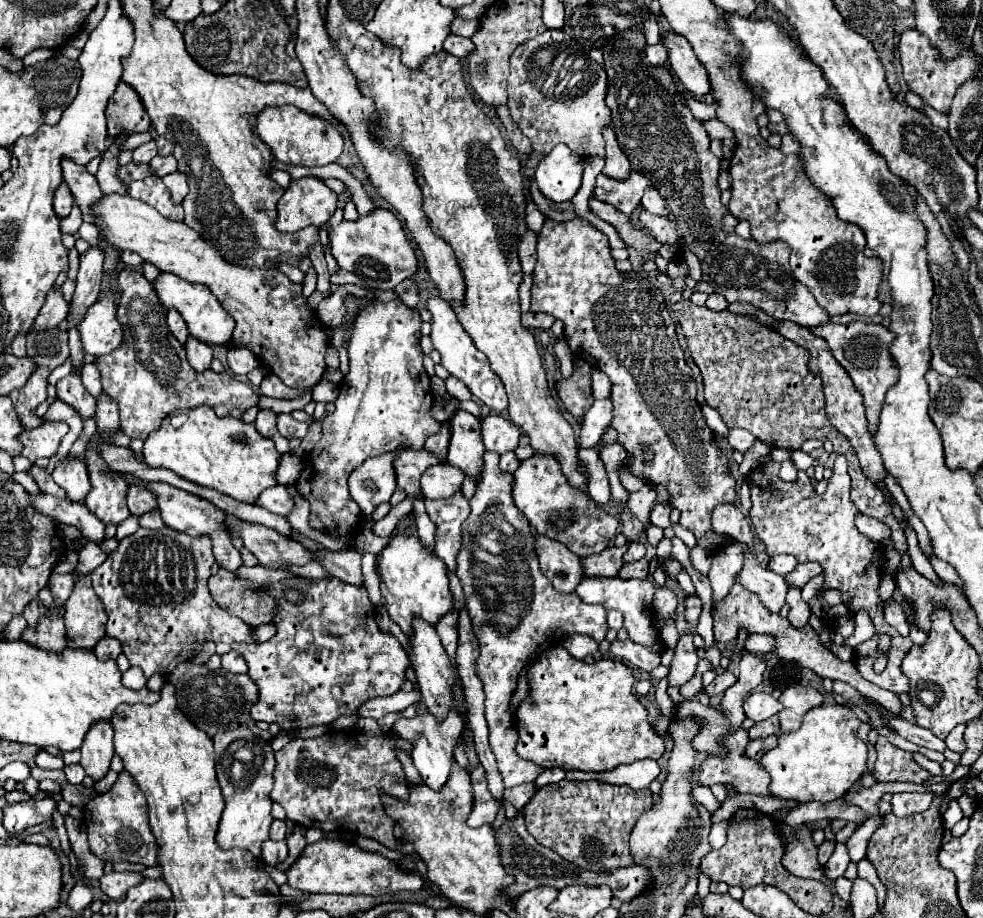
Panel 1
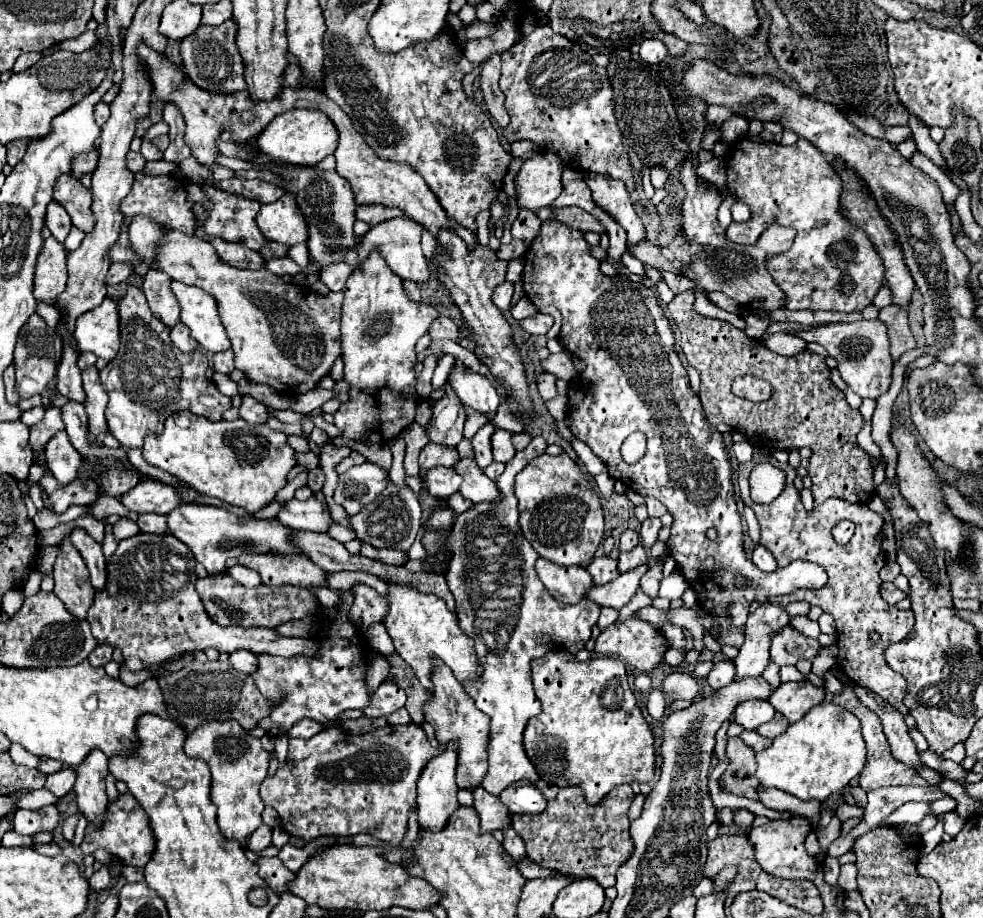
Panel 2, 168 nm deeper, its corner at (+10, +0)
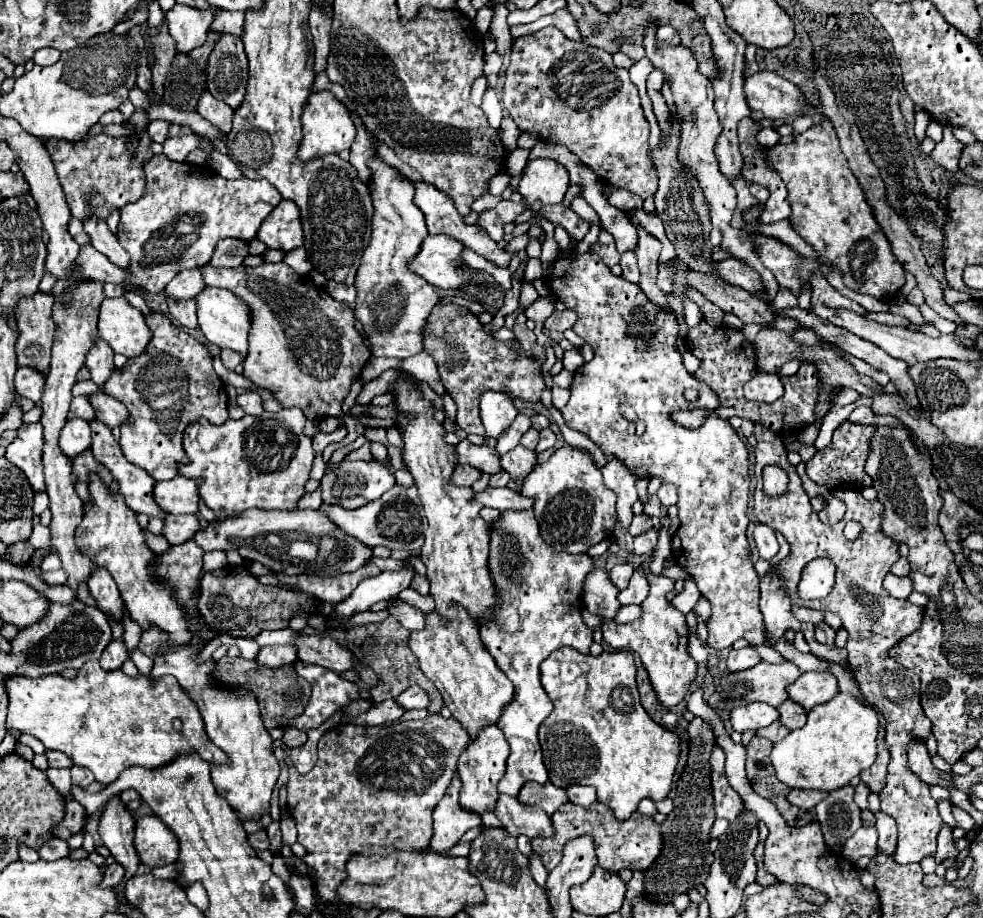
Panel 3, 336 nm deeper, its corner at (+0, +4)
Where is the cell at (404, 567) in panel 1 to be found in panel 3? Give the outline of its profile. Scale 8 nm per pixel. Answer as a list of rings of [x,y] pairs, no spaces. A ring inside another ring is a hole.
[[[459,606],[459,616],[447,624],[437,612],[425,614],[427,628],[409,640],[409,648],[419,658],[423,674],[437,686],[453,718],[467,730],[471,740],[485,726],[497,724],[503,708],[513,700],[513,684],[499,670],[493,656],[487,652],[479,638],[479,626]]]

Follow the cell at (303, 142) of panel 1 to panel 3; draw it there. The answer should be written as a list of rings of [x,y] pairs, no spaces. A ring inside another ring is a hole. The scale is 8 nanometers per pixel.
[[[315,92],[309,96],[309,104],[303,112],[303,142],[299,146],[299,160],[307,162],[311,158],[321,158],[327,154],[339,154],[341,150],[349,148],[355,140],[357,128],[351,118],[351,112],[331,94],[331,92]]]

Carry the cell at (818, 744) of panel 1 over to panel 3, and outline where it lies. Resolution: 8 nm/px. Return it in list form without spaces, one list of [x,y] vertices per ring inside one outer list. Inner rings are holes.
[[[837,694],[833,700],[809,710],[807,724],[789,732],[771,752],[777,778],[791,788],[825,790],[843,788],[875,762],[877,754],[877,712],[863,706],[851,694]]]

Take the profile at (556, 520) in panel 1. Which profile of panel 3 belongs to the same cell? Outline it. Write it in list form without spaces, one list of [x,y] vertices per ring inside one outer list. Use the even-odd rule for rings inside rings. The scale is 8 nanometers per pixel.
[[[563,446],[553,456],[537,464],[521,486],[521,494],[535,500],[535,518],[541,528],[541,536],[559,552],[579,554],[587,552],[593,544],[613,534],[615,520],[615,492],[603,484],[601,470],[595,466],[591,454]]]

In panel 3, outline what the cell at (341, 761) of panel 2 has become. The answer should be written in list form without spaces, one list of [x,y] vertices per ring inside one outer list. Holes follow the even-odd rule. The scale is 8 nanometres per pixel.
[[[431,714],[425,720],[409,720],[409,722],[393,722],[393,724],[383,724],[383,726],[353,726],[353,724],[341,724],[333,730],[329,730],[321,740],[319,740],[319,758],[317,764],[313,766],[311,772],[307,774],[299,774],[293,766],[293,762],[285,756],[285,762],[289,766],[289,784],[287,784],[287,808],[289,814],[293,816],[295,824],[297,824],[297,832],[299,838],[297,842],[305,846],[307,855],[303,861],[307,866],[315,872],[315,878],[319,876],[319,886],[317,892],[323,900],[327,902],[337,902],[337,886],[343,884],[343,880],[347,880],[346,862],[353,854],[363,854],[363,856],[389,856],[395,850],[403,850],[403,852],[423,852],[429,848],[431,836],[433,836],[433,810],[435,804],[439,804],[439,800],[443,798],[443,792],[449,788],[455,772],[457,772],[457,760],[459,754],[467,748],[469,744],[469,736],[467,732],[463,732],[463,728],[457,724],[455,718],[443,718],[441,714]]]

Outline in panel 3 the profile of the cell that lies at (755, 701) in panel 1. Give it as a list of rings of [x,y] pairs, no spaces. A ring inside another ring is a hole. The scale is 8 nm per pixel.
[[[753,702],[747,706],[737,706],[731,710],[729,720],[733,724],[733,730],[745,732],[745,730],[759,730],[763,726],[773,724],[779,720],[779,712],[773,706],[767,706],[763,702]]]

